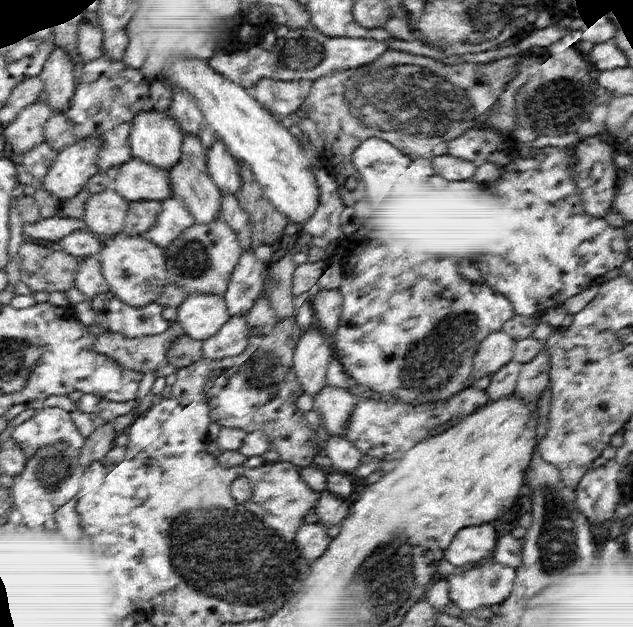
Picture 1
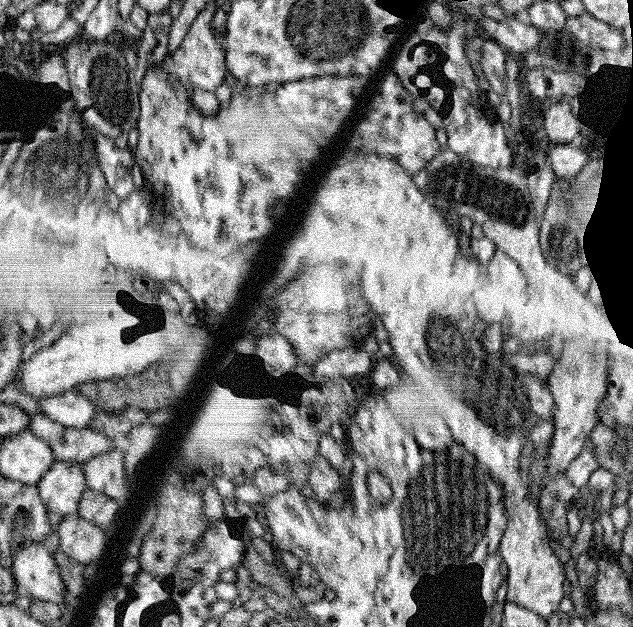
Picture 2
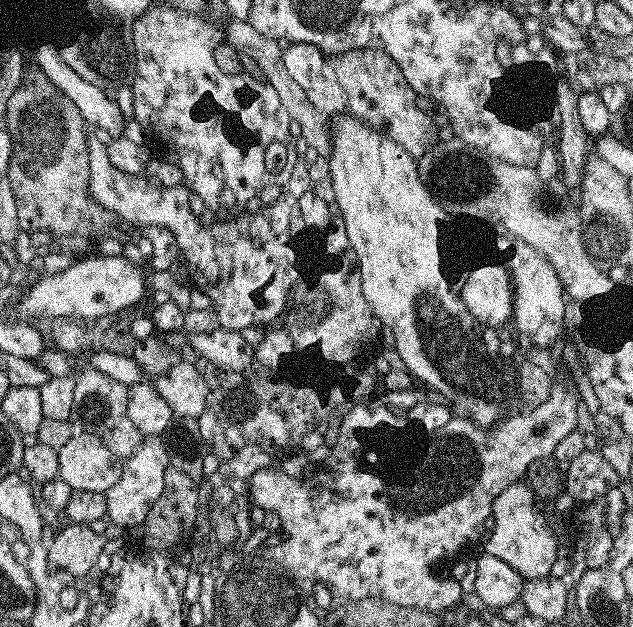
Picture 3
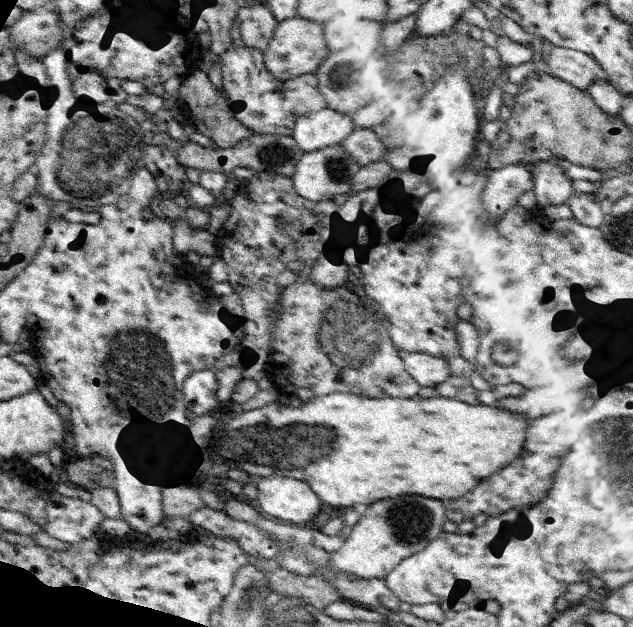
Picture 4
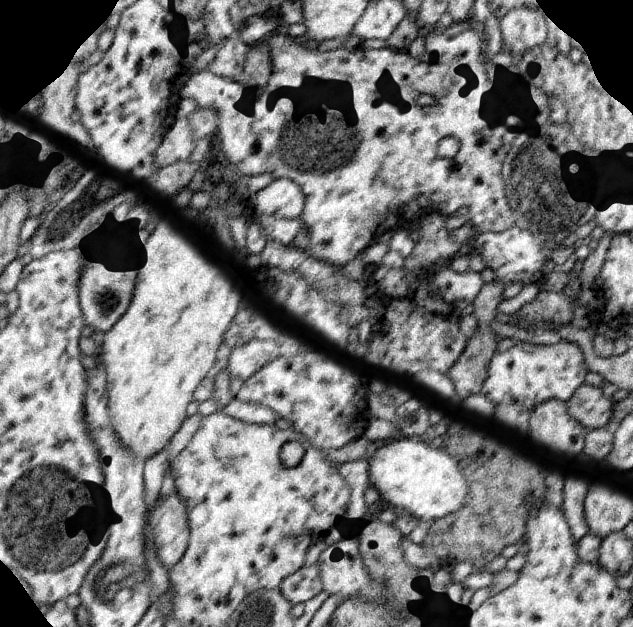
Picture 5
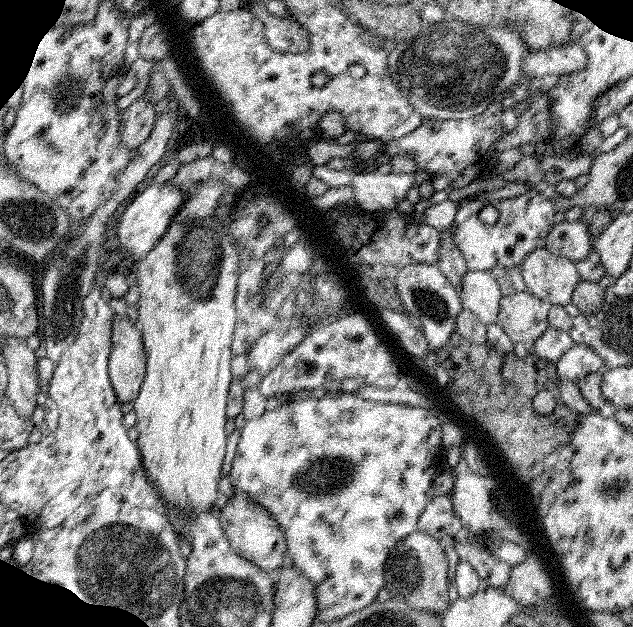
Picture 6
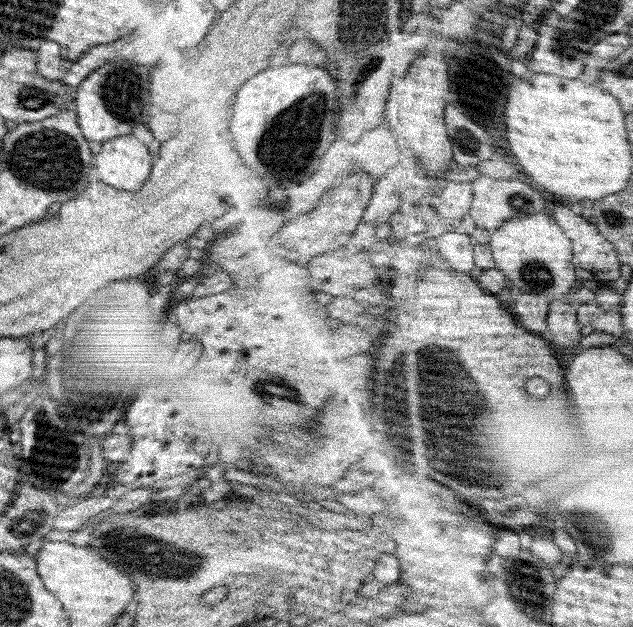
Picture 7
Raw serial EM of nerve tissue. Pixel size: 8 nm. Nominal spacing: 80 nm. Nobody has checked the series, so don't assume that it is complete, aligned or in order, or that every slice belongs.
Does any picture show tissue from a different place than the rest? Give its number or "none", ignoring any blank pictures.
7

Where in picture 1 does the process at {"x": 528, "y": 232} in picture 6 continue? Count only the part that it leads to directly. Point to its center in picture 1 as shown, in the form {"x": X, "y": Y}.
{"x": 114, "y": 316}

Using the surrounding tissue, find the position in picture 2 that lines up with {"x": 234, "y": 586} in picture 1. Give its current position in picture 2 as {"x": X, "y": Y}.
{"x": 466, "y": 530}

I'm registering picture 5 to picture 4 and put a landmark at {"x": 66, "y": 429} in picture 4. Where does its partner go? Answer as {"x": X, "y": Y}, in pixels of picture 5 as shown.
{"x": 308, "y": 48}

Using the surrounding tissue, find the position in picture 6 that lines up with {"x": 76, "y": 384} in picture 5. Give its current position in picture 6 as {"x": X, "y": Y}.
{"x": 121, "y": 455}

